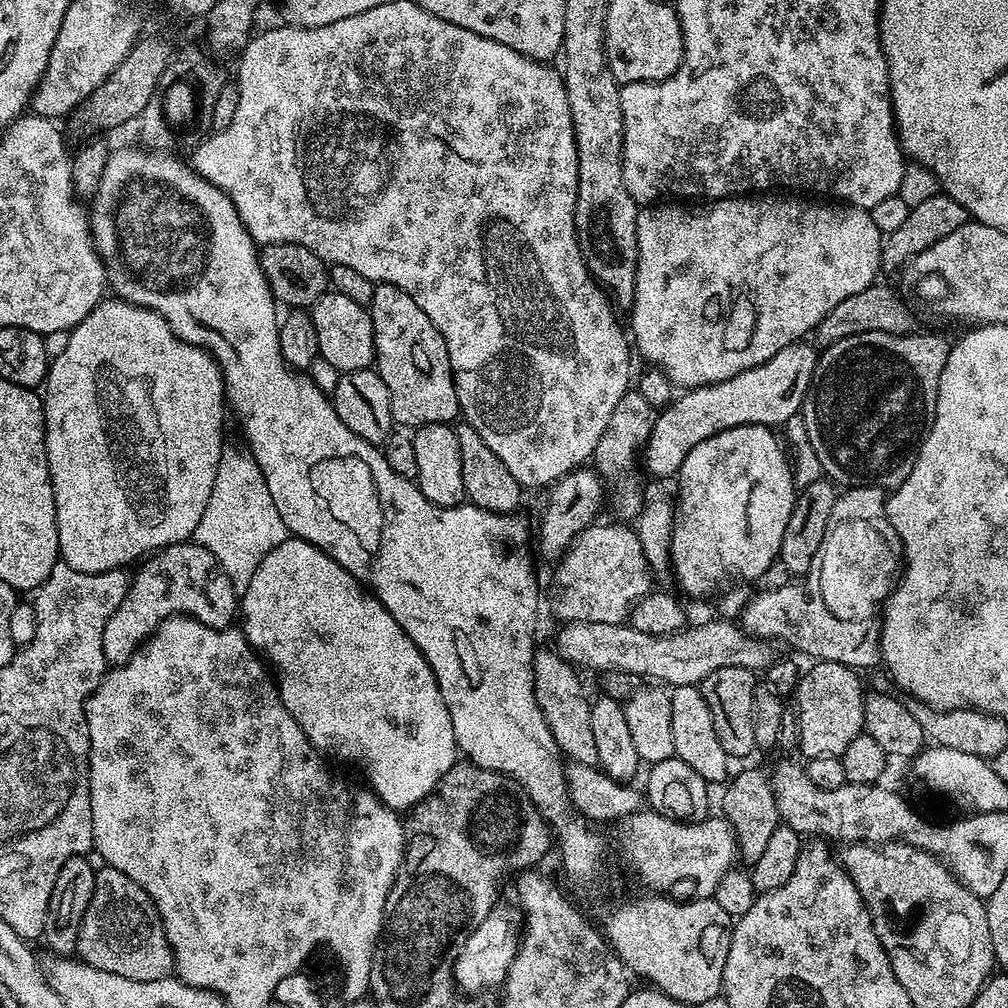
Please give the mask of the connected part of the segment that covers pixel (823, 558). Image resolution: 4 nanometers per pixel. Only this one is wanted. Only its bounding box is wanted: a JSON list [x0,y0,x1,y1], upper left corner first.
[817,484,904,616]

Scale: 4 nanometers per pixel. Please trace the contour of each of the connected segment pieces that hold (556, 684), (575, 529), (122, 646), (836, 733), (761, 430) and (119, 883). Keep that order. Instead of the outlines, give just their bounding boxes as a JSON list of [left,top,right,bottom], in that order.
[[532,647,598,767],[538,466,606,562],[102,543,238,665],[794,661,866,758],[671,424,798,597],[76,867,174,982]]

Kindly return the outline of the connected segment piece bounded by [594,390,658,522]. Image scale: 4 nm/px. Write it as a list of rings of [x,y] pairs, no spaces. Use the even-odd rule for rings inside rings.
[[[630,390],[622,398],[618,398],[618,406],[614,406],[614,414],[610,414],[610,422],[606,422],[606,430],[596,447],[595,463],[600,463],[598,472],[601,477],[613,476],[616,485],[610,488],[610,504],[616,507],[621,521],[632,522],[640,515],[644,507],[646,493],[640,489],[640,476],[636,473],[638,457],[641,455],[644,443],[650,438],[650,430],[654,430],[657,409],[642,398],[639,390]]]

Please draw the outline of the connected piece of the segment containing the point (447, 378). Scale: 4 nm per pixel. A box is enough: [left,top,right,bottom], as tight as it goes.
[366,284,461,430]

